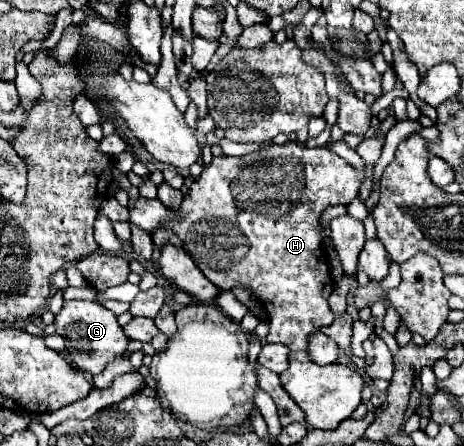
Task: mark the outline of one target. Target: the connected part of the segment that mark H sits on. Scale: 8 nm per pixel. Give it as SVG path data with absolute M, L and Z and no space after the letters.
M287 142L283 146L271 146L267 150L257 150L257 152L251 152L251 154L241 156L241 158L227 158L227 156L213 158L213 162L191 184L191 188L189 188L191 194L187 194L183 198L183 204L181 204L179 210L167 210L157 198L155 200L147 200L147 198L139 196L133 206L127 206L129 208L129 224L135 224L135 226L139 226L139 228L143 228L147 232L151 232L153 228L157 228L161 224L169 226L181 238L185 252L191 254L193 262L199 266L199 270L205 274L205 278L211 284L215 284L219 290L233 290L233 286L243 284L243 286L247 286L253 292L253 296L259 302L263 302L263 306L265 306L265 310L269 314L269 320L273 322L273 330L269 332L267 342L281 342L281 344L289 346L291 350L305 350L309 334L313 334L313 332L317 332L317 330L321 330L321 328L325 328L325 326L329 326L333 322L333 312L331 312L331 308L327 304L327 298L333 292L333 278L331 278L331 272L329 272L327 256L323 252L323 242L321 242L321 232L319 232L319 216L321 216L321 212L327 206L337 206L337 204L349 206L355 200L361 182L363 182L363 172L359 168L347 164L343 158L339 158L331 150L327 150L327 148L299 148L295 142Z

